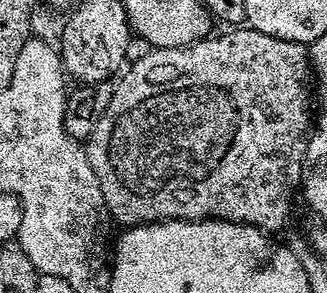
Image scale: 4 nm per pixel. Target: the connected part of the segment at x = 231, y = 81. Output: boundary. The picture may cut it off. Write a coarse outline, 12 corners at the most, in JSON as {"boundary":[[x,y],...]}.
{"boundary":[[152,48],[86,138],[112,222],[287,221],[309,49]]}

